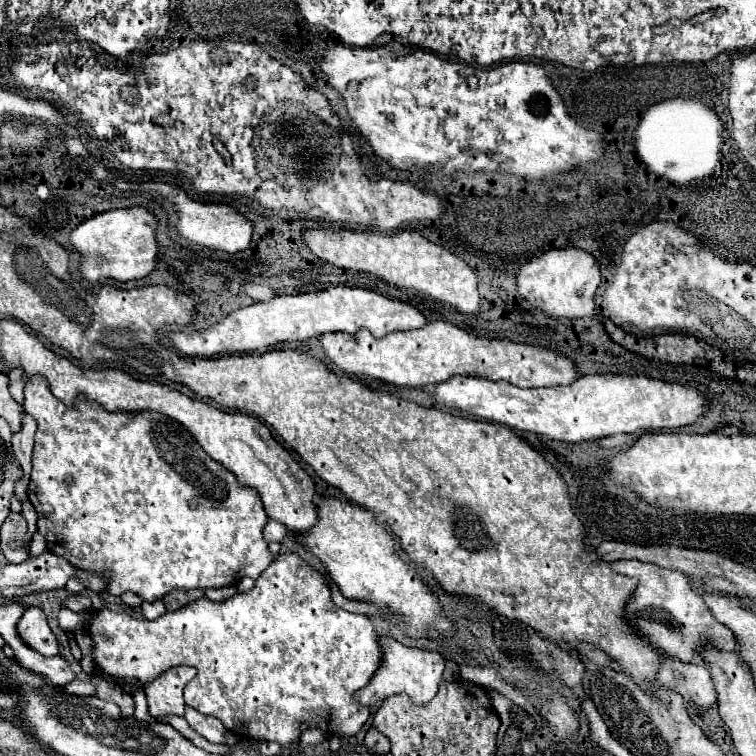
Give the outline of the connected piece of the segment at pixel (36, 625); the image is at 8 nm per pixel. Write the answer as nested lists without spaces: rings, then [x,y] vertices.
[[[37,606],[27,608],[17,626],[19,626],[17,630],[27,646],[33,646],[37,652],[41,652],[45,656],[57,654],[57,638],[51,632],[47,616],[41,608],[37,608]]]

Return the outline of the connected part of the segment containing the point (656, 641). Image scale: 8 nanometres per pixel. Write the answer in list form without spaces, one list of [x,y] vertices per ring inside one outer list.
[[[617,560],[611,564],[611,570],[623,576],[639,578],[635,592],[625,606],[625,618],[639,630],[641,636],[649,640],[653,648],[661,650],[661,654],[667,654],[681,662],[699,662],[701,650],[707,646],[739,654],[737,636],[727,626],[717,622],[705,604],[705,596],[693,588],[689,576],[639,560]]]

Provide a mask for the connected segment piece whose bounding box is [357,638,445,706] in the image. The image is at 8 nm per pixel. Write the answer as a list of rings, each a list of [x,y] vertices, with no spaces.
[[[381,638],[381,646],[385,650],[385,662],[381,664],[381,672],[377,672],[373,676],[373,682],[369,682],[369,686],[361,688],[357,692],[357,700],[361,704],[369,704],[375,706],[381,700],[393,696],[393,694],[409,694],[413,698],[413,702],[417,704],[425,704],[429,702],[439,688],[439,682],[443,678],[443,670],[445,670],[445,658],[435,652],[435,650],[419,650],[419,648],[407,648],[395,640],[383,640]]]

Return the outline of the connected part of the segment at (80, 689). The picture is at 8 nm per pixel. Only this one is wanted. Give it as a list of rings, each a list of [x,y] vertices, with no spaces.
[[[73,680],[65,686],[61,686],[61,690],[65,690],[67,694],[73,694],[73,696],[91,696],[91,694],[95,694],[95,686],[91,684],[91,680],[87,680],[87,682]]]

